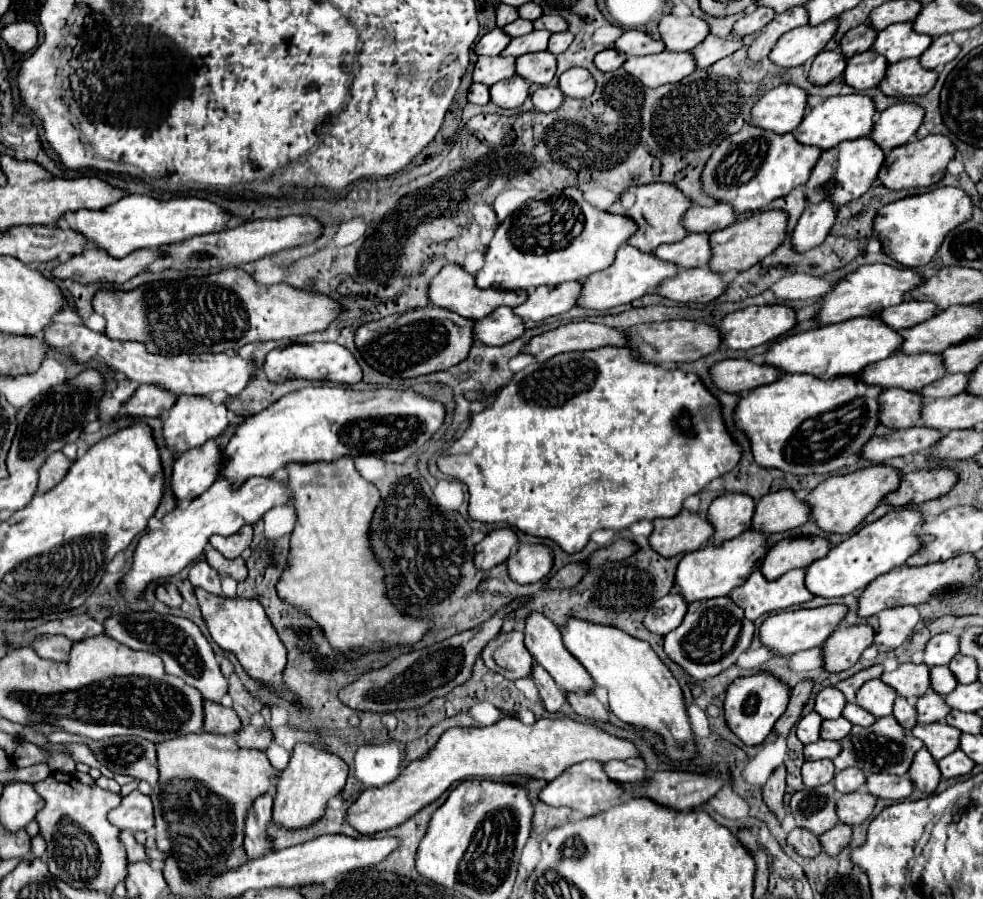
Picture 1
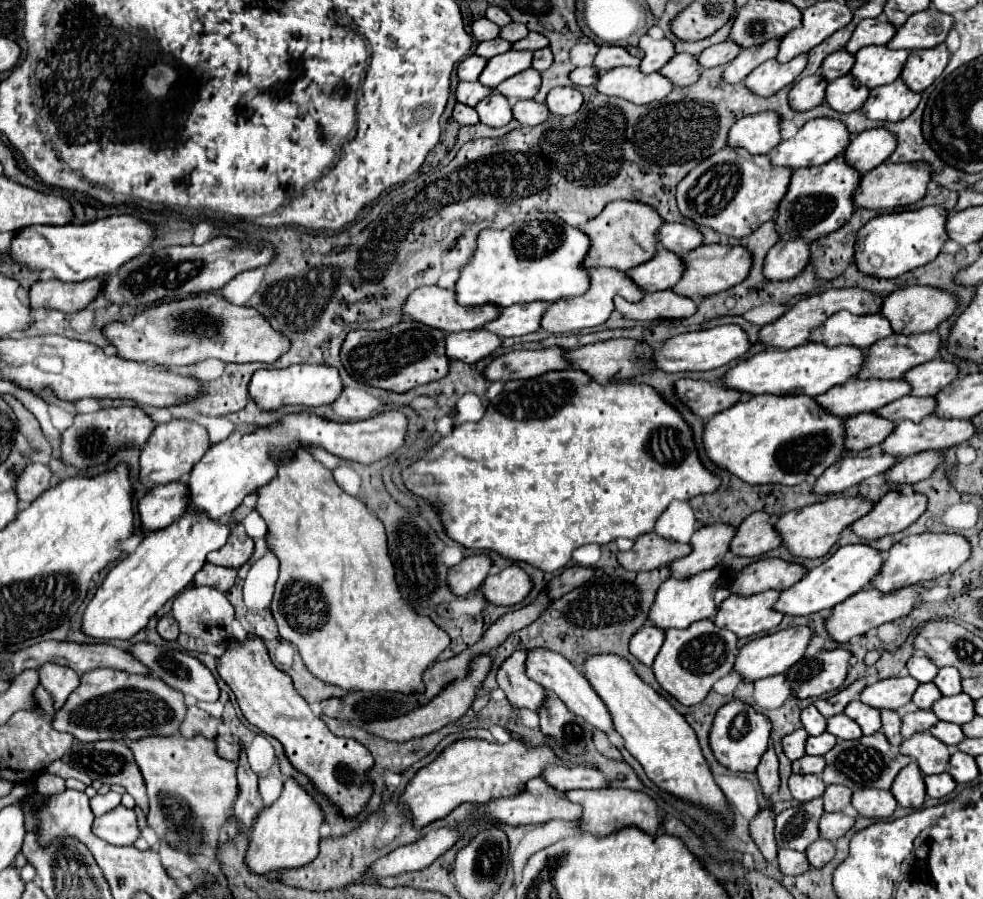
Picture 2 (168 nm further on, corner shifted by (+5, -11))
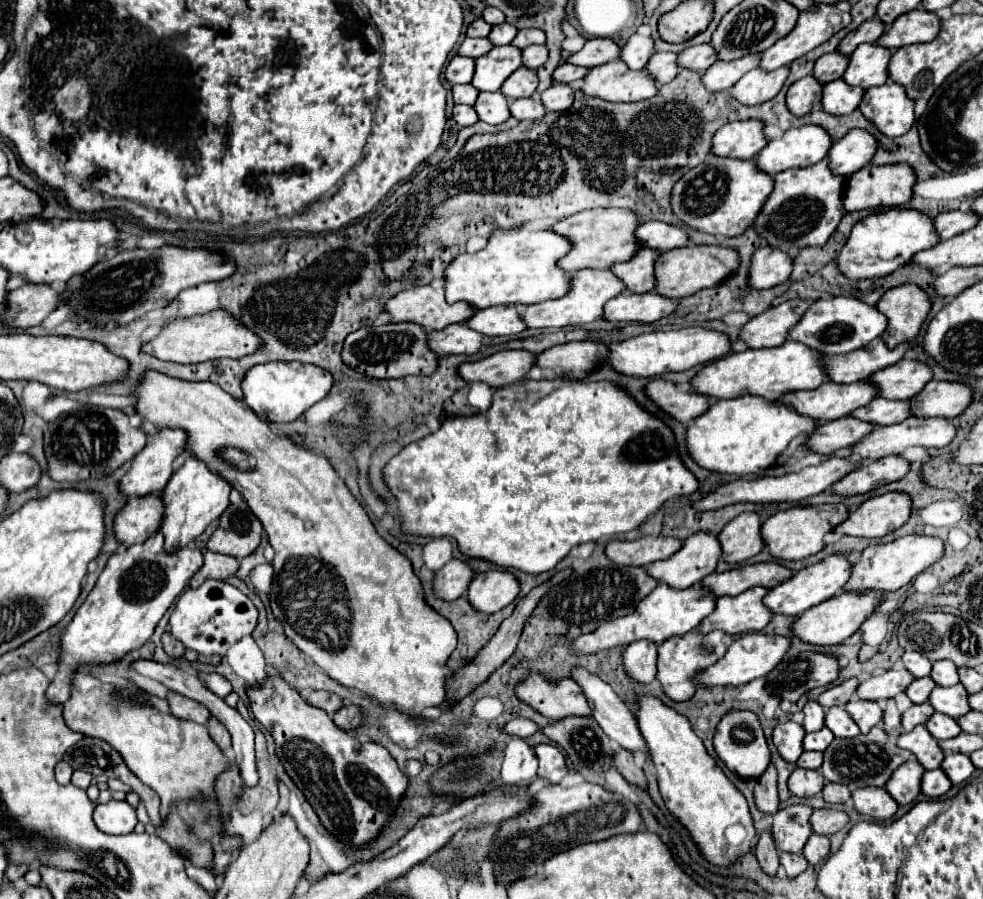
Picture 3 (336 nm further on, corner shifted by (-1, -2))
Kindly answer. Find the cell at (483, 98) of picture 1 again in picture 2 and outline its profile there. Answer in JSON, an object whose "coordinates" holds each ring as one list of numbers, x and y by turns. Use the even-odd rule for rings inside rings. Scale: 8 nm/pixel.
{"coordinates":[[463,103,455,105,453,117,455,117,455,121,459,125,475,125,475,123,479,123,479,115,475,113,475,109,469,107,469,105,463,105]]}

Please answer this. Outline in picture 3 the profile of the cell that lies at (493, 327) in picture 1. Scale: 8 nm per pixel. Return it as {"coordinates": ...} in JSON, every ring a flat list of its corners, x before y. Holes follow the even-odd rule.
{"coordinates":[[451,324,443,330,429,332,429,348,437,352,437,356,451,354,475,354,481,348,481,334,473,332,465,324]]}

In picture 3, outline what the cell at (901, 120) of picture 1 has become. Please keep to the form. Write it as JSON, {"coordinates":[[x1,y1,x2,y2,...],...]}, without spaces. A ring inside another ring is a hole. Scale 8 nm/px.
{"coordinates":[[855,128,831,146,827,154,829,168,833,174,847,178,853,172,861,170,863,166,867,166,875,150,877,150,877,142,873,140,873,136,865,130]]}

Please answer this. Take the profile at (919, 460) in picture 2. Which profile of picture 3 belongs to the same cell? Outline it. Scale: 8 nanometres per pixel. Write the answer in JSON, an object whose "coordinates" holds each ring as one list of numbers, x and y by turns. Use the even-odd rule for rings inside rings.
{"coordinates":[[885,456,869,464,861,464,857,470,849,472,843,480,831,486,831,492,837,496,855,496,865,494,881,484,901,480,909,470,909,462,901,456]]}

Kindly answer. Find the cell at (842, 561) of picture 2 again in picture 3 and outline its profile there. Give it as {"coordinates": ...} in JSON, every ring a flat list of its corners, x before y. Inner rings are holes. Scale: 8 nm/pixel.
{"coordinates":[[833,554,829,558,825,558,823,562,817,562,813,566,807,566,799,572,795,572,789,580,785,580,783,584,771,588,765,598,763,604,773,612,773,614,785,614,785,616,799,616,801,612,805,612,807,608,813,608,817,604,821,604,823,600,829,600,831,596,835,596,843,584,849,580,849,560,841,554]]}

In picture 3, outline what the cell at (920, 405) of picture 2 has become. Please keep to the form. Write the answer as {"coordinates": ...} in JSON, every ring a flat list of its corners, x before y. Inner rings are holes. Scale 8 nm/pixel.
{"coordinates":[[875,398,867,406,857,408,857,412,851,412,853,418,869,422,873,426,891,426,909,416,909,400,883,400]]}

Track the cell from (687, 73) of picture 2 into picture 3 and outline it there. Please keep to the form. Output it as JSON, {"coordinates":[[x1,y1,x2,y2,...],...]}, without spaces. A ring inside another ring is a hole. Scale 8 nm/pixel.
{"coordinates":[[657,52,657,54,653,54,649,58,647,66,645,66,645,72,649,76,653,76,657,86,667,84,679,72,679,68,677,68,677,54,673,54,673,52]]}

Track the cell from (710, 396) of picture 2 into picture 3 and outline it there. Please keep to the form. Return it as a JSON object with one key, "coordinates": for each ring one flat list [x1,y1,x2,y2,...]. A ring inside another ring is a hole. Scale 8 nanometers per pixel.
{"coordinates":[[651,380,645,386,645,394,671,418,687,424,701,412,709,408,709,398,693,392,679,392,673,382,665,380]]}

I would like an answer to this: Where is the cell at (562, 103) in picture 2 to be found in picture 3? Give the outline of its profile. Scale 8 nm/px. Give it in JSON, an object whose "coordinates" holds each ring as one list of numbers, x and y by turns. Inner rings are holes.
{"coordinates":[[551,84,541,94,541,102,549,112,567,110,573,104,573,88,569,84]]}

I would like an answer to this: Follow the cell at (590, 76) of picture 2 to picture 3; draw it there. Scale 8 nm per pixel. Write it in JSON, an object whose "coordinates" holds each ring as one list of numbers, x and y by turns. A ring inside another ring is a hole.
{"coordinates":[[563,62,563,64,557,66,557,70,553,72,553,82,559,82,559,84,573,84,573,82,581,80,581,76,585,76,585,74,587,74,585,68]]}

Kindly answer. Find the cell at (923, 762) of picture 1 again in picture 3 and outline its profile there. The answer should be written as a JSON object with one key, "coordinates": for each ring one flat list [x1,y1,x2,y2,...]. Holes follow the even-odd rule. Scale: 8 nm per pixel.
{"coordinates":[[913,758,907,760,901,768,897,768,897,772,893,772,893,776,889,778,889,784,885,784,885,790,893,796,893,800,897,804,909,804,913,802,919,792,921,792,921,776,923,776,923,768,921,764]]}

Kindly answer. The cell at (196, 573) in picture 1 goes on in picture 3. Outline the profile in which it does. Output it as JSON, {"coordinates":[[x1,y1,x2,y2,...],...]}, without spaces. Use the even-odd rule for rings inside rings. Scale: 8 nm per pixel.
{"coordinates":[[205,580,199,588,187,588,171,612,171,634,185,646,203,656,225,656,225,652,251,634,257,626,257,608,235,586,223,580]]}

